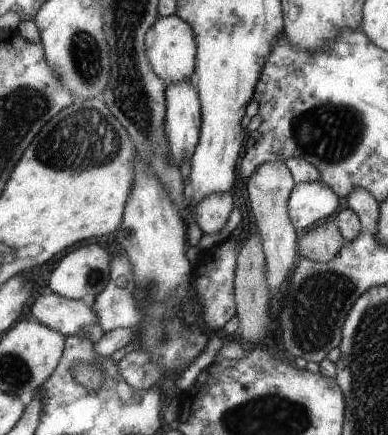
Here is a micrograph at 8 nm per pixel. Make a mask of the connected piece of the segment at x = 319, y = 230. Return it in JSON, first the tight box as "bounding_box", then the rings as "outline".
{"bounding_box":[299,221,343,262],"outline":[[[324,221],[299,238],[301,257],[316,262],[328,262],[338,255],[343,245],[343,236],[338,224]]]}

